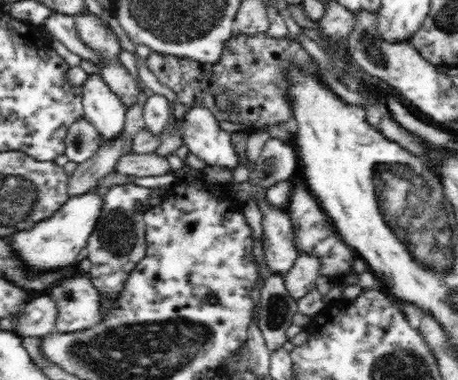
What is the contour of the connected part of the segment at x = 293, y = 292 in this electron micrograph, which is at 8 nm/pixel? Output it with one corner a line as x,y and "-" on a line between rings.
306,252
300,253
294,265
283,276
290,296
298,301
311,289
316,288
316,279
320,275
320,269
322,269
322,262
318,256

